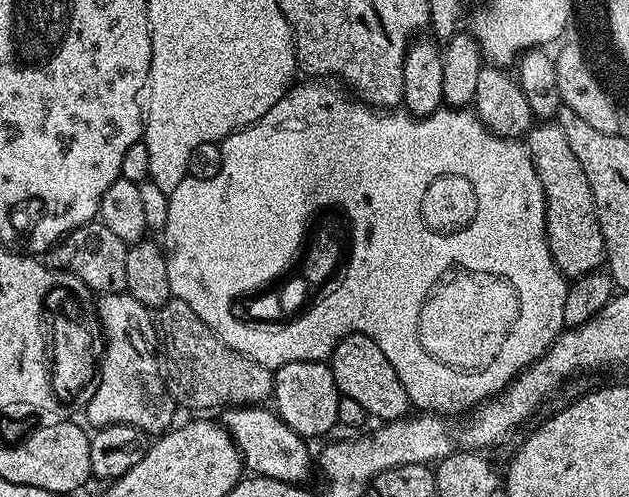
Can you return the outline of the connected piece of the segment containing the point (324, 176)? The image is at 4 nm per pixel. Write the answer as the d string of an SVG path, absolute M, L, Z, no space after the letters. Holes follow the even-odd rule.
M318 79L307 82L307 85L295 84L287 89L276 107L269 109L258 121L222 138L220 171L212 179L204 179L202 184L200 263L168 263L171 294L188 303L188 307L200 315L202 322L225 345L272 371L297 361L325 362L348 334L368 335L368 339L375 341L380 351L384 351L396 375L400 375L400 383L404 383L404 391L415 410L435 415L469 414L509 385L521 370L541 359L564 332L568 279L556 267L548 247L546 196L530 151L521 140L490 133L477 113L466 107L443 107L432 115L416 118L405 111L373 109L357 99L346 101L345 92L337 93L330 86L333 84ZM378 153L414 153L414 157L422 153L418 161L434 161L434 169L442 169L442 173L466 173L466 177L474 177L474 218L455 233L437 233L426 226L427 218L423 213L406 213L406 217L398 213L398 209L402 209L402 205L398 205L402 197L362 197L362 213L358 213L358 185L378 185ZM386 201L390 201L394 213L382 213ZM325 205L339 205L346 212L350 229L354 232L350 262L346 265L342 282L295 321L258 325L249 325L246 319L230 321L230 313L226 313L226 308L232 305L230 293L234 293L238 285L247 285L250 290L255 283L274 276L274 269L282 272L282 265L292 265L293 253L304 245L302 220ZM455 267L468 273L491 273L503 277L517 291L522 305L518 325L512 335L508 335L496 367L483 377L470 377L464 375L464 371L440 363L428 355L420 343L418 320L422 304ZM262 269L270 271L263 276Z

